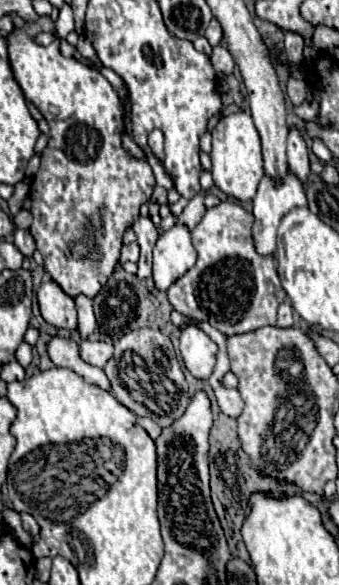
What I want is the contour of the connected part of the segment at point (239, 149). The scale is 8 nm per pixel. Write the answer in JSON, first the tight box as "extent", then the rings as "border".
{"extent":[212,112,264,202],"border":[[[236,112],[230,116],[220,118],[218,126],[212,132],[212,176],[216,186],[226,194],[232,196],[240,202],[244,200],[252,200],[258,184],[264,176],[264,168],[262,168],[262,154],[260,154],[260,138],[258,138],[258,130],[250,118],[250,112]]]}

